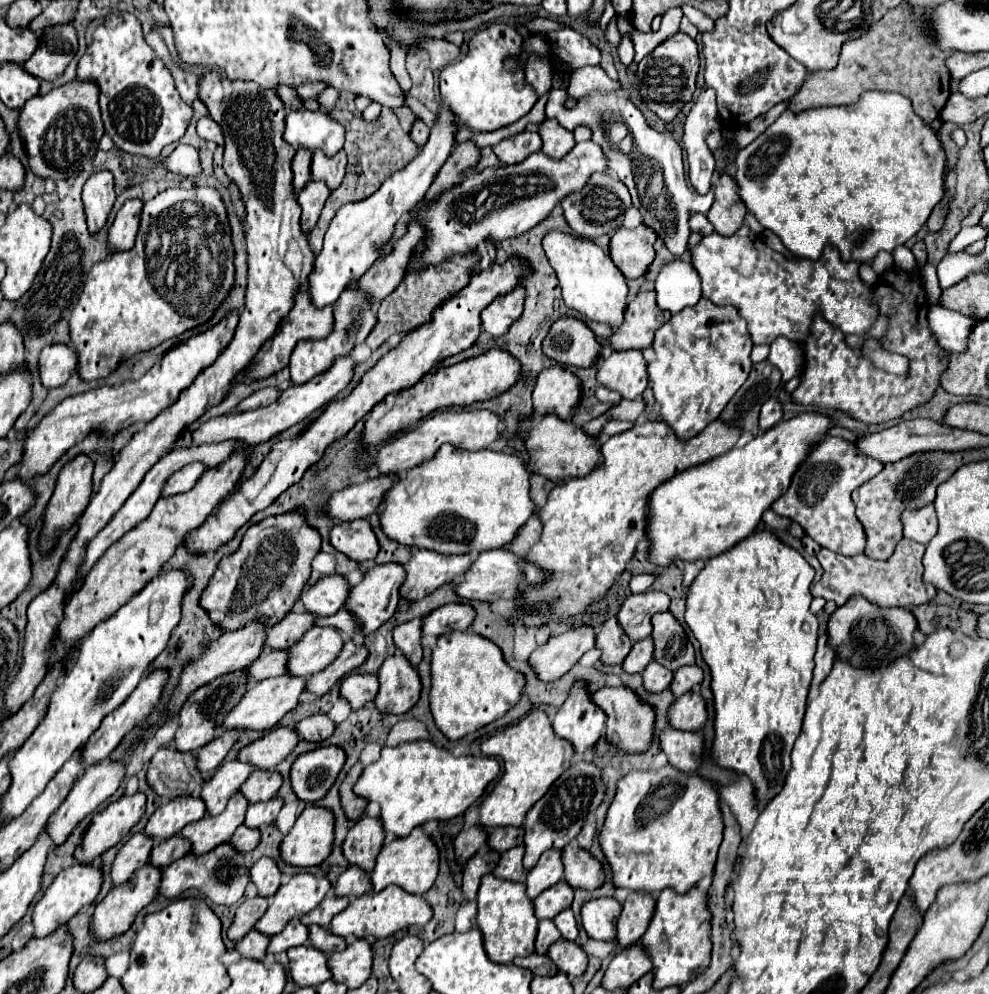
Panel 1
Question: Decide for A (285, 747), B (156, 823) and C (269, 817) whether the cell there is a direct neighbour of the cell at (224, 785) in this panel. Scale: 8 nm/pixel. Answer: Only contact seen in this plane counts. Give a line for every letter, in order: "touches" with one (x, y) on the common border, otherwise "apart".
A: touches (246, 762)
B: touches (204, 803)
C: apart

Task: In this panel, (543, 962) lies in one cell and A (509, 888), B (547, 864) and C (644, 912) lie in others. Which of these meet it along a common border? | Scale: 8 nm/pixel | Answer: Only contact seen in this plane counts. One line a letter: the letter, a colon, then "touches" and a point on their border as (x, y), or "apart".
A: touches (522, 956)
B: apart
C: apart

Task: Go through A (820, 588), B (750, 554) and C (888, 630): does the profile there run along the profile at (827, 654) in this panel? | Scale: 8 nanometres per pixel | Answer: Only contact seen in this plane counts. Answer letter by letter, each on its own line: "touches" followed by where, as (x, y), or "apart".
A: apart
B: touches (814, 665)
C: touches (830, 646)

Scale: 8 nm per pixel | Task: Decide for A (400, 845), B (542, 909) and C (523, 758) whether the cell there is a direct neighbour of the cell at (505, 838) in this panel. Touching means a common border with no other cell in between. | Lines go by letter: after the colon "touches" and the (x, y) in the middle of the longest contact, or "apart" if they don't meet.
A: apart
B: apart
C: touches (505, 825)

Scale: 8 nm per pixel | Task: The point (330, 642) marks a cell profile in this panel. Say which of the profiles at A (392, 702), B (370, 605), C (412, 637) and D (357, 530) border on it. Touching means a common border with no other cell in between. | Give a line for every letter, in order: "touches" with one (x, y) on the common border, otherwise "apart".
A: apart
B: apart
C: apart
D: apart

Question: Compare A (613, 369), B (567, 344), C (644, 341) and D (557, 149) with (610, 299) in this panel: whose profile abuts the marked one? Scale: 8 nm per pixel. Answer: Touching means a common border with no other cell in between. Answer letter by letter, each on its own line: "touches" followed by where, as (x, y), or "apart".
A: apart
B: touches (579, 317)
C: touches (624, 316)
D: apart

